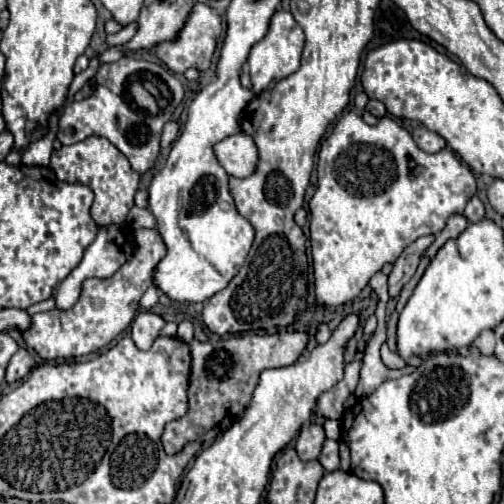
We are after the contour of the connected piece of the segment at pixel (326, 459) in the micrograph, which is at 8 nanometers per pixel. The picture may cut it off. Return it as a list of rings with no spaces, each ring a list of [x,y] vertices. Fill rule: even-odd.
[[[325,440],[319,462],[327,472],[339,470],[339,444],[335,440]]]

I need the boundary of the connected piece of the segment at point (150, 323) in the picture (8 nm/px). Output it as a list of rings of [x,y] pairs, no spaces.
[[[139,312],[131,324],[131,338],[139,350],[149,350],[163,326],[165,326],[165,320],[161,316],[153,312]]]

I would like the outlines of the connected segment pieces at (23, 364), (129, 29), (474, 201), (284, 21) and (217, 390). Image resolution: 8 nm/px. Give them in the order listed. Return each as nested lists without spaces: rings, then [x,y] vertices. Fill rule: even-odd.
[[[19,348],[15,352],[15,356],[9,360],[9,366],[7,366],[7,376],[5,380],[9,384],[15,384],[19,380],[23,380],[35,366],[35,358],[33,354],[27,350],[27,348]]]
[[[131,22],[123,27],[118,33],[107,35],[107,44],[109,46],[119,46],[131,40],[137,32],[137,22]]]
[[[473,196],[473,198],[467,202],[467,206],[465,206],[465,212],[463,212],[463,214],[467,216],[467,220],[469,220],[469,222],[483,220],[483,218],[485,218],[485,208],[483,208],[483,202],[481,202],[477,196]]]
[[[277,10],[271,18],[271,26],[267,36],[257,42],[249,54],[249,68],[251,68],[251,80],[253,80],[253,92],[259,94],[269,82],[283,80],[299,70],[301,66],[301,52],[305,46],[305,36],[301,26],[295,22],[295,18],[289,12]]]
[[[281,330],[275,334],[261,334],[261,336],[229,336],[229,338],[221,338],[217,342],[199,342],[193,340],[191,346],[191,386],[189,386],[189,412],[185,418],[179,418],[175,422],[169,422],[165,426],[165,432],[161,436],[161,442],[165,446],[167,454],[177,454],[183,450],[183,446],[187,442],[207,442],[207,430],[217,428],[219,432],[225,432],[231,422],[235,422],[237,418],[241,418],[251,402],[253,390],[259,384],[259,374],[267,368],[281,368],[281,366],[289,366],[293,362],[297,362],[297,358],[303,354],[305,346],[309,342],[307,332],[289,332],[289,330]]]

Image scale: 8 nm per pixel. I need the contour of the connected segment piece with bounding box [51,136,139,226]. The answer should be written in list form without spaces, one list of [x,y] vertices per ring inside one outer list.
[[[89,136],[77,144],[55,150],[51,156],[51,168],[55,170],[59,180],[81,182],[93,190],[95,200],[91,206],[91,216],[99,226],[101,224],[123,224],[127,220],[127,214],[135,204],[133,196],[139,186],[139,174],[131,168],[125,154],[119,152],[119,148],[113,146],[107,138]]]

